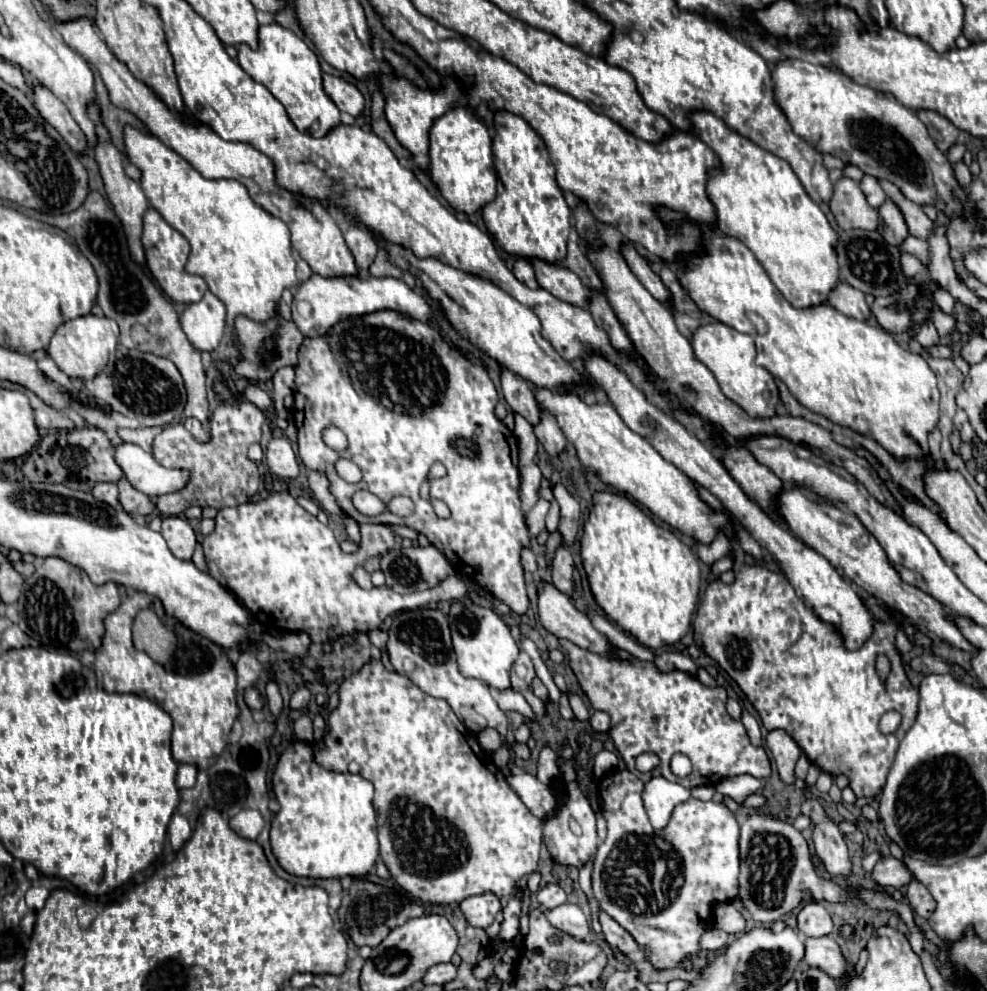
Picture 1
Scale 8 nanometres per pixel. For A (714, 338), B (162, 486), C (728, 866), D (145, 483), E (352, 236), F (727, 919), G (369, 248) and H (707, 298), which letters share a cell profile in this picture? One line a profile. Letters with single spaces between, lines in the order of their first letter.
A
B D
C
E G
F
H

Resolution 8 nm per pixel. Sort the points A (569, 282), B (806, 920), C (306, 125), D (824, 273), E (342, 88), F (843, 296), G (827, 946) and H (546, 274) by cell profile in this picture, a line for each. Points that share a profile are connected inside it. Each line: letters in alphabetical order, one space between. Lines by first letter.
A H
B
C
D
E
F
G

